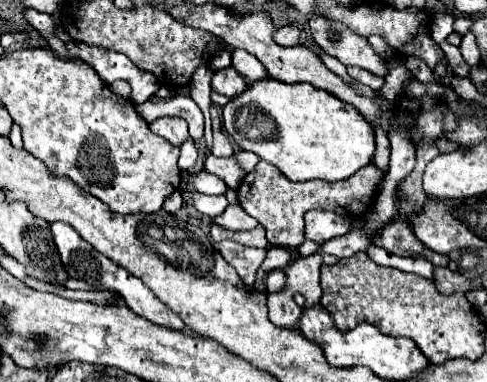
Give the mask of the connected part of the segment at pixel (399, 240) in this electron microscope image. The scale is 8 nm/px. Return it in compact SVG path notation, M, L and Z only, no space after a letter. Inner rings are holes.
M392 219L386 227L382 227L382 231L378 231L378 235L374 235L372 245L382 247L394 255L402 255L402 257L424 257L428 259L432 265L448 265L448 257L440 255L436 251L430 251L424 247L424 243L420 243L416 239L416 235L412 233L412 229L402 223L402 219Z

